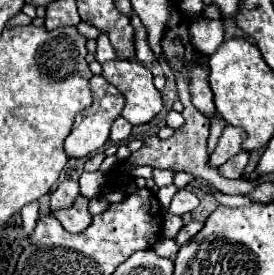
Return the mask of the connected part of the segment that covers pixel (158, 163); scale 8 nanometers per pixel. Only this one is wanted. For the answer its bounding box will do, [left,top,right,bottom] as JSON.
[106,75,256,195]

